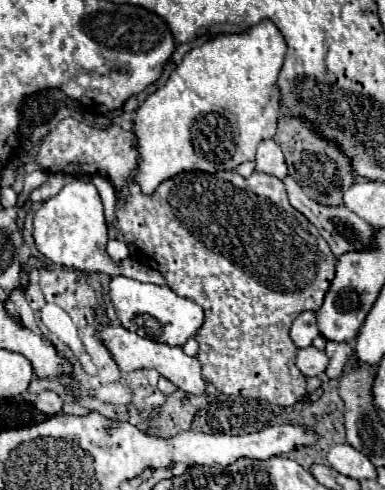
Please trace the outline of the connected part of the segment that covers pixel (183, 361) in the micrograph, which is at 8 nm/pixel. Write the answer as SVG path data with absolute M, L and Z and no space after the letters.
M118 324L98 326L94 334L108 348L108 352L112 354L114 362L118 364L118 368L122 372L132 372L132 370L140 370L140 368L154 368L164 378L168 378L170 382L174 382L180 390L192 392L192 394L204 394L206 380L202 378L200 362L196 360L196 356L184 354L184 350L180 346L168 346L168 344L160 344L160 342L148 340L148 338L140 338L138 334L128 332L126 328L118 326Z

